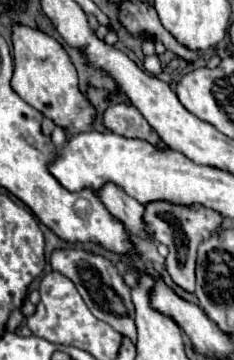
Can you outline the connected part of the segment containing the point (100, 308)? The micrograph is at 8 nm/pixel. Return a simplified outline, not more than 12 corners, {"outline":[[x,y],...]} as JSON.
{"outline":[[82,249],[52,253],[88,309],[136,343],[134,303],[116,265]]}

